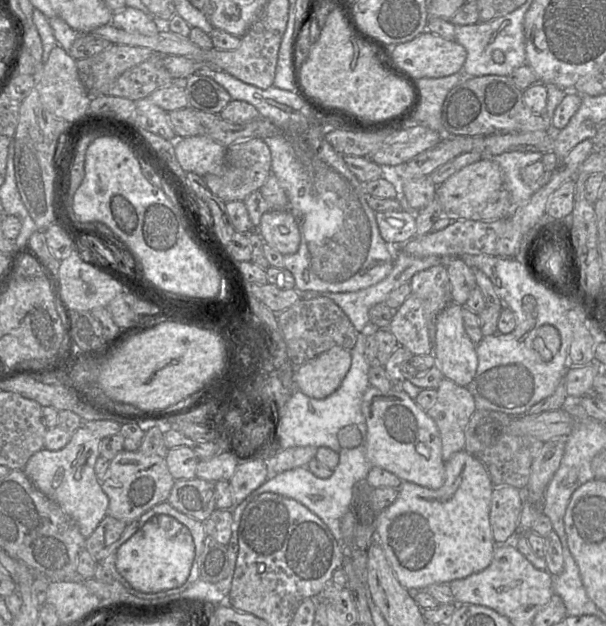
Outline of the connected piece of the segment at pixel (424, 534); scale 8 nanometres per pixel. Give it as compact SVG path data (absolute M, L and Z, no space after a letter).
M465 450L458 451L453 454L448 460L445 461L444 465L445 483L441 488L433 490L419 486L412 482L403 481L400 488L398 489L398 497L395 502L378 514L377 533L379 535L380 544L395 573L397 580L404 588L409 591L424 590L426 587L432 584L449 584L453 580L462 579L474 573L480 572L490 565L496 548L496 542L494 540L490 525L490 506L494 485L486 467L480 460Z

